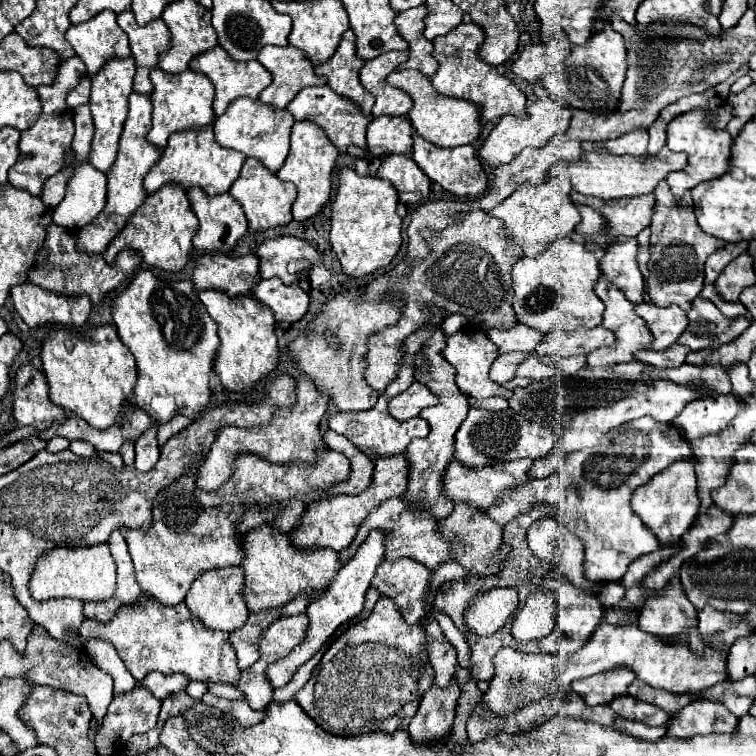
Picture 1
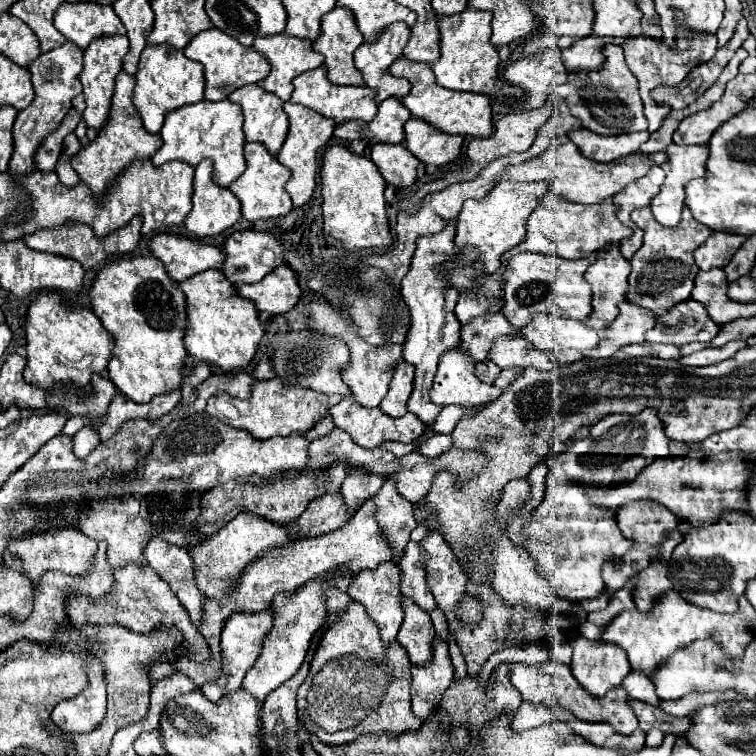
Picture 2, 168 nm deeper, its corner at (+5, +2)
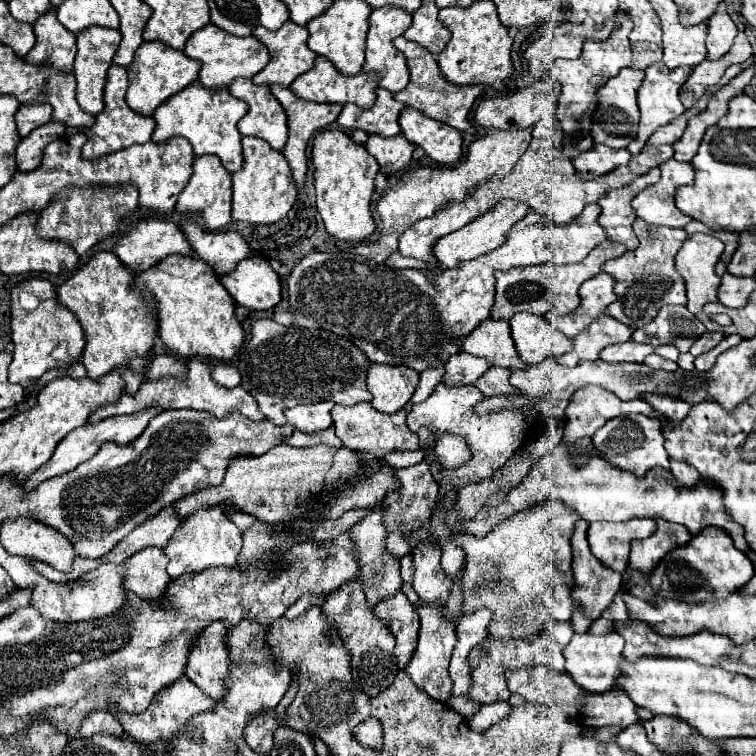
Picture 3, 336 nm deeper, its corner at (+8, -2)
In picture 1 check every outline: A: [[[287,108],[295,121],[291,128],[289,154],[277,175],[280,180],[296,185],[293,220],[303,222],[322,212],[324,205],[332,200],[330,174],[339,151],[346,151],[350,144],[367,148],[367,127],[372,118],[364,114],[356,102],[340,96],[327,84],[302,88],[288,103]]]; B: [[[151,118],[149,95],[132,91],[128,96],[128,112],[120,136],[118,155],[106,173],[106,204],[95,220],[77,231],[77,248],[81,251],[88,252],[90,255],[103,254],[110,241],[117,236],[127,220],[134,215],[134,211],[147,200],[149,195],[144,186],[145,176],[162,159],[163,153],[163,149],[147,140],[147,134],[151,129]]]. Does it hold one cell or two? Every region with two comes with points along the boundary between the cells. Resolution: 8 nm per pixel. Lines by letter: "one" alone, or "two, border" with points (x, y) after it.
A: two, border (295, 121), (304, 118), (314, 121), (338, 151)
B: one

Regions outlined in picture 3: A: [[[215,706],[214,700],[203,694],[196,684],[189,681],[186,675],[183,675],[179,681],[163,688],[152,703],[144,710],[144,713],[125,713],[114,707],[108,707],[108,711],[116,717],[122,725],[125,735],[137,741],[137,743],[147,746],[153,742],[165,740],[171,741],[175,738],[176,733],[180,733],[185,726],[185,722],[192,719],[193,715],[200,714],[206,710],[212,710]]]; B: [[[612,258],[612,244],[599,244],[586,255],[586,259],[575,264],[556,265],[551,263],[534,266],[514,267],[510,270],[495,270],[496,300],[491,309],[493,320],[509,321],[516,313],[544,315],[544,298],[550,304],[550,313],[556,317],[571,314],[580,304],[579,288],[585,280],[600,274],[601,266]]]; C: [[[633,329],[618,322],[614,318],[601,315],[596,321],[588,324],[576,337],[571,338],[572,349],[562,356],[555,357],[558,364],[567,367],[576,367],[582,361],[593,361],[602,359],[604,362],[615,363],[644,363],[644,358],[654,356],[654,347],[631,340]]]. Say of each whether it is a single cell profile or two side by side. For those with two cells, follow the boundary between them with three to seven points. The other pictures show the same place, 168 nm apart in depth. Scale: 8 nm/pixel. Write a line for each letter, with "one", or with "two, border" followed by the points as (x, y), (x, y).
A: one
B: one
C: two, border (630, 340), (607, 345), (599, 353), (599, 358)

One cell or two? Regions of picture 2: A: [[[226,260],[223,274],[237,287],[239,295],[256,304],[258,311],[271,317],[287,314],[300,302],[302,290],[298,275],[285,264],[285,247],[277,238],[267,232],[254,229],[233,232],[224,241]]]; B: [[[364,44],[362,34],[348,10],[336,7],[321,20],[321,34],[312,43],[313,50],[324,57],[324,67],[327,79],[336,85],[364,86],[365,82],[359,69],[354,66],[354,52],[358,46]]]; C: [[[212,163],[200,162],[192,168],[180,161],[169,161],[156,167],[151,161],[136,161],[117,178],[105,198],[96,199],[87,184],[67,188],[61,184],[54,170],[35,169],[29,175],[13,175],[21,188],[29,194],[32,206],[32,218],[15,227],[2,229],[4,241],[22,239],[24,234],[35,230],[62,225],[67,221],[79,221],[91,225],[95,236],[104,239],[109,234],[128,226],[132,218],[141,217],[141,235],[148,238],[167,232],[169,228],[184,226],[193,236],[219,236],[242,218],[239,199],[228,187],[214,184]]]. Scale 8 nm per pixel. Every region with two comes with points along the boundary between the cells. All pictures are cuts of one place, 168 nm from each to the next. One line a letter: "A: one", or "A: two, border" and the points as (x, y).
A: two, border (284, 264), (277, 266), (258, 281), (243, 283), (237, 287)
B: one
C: two, border (194, 169), (192, 175), (191, 209), (184, 218), (184, 225)

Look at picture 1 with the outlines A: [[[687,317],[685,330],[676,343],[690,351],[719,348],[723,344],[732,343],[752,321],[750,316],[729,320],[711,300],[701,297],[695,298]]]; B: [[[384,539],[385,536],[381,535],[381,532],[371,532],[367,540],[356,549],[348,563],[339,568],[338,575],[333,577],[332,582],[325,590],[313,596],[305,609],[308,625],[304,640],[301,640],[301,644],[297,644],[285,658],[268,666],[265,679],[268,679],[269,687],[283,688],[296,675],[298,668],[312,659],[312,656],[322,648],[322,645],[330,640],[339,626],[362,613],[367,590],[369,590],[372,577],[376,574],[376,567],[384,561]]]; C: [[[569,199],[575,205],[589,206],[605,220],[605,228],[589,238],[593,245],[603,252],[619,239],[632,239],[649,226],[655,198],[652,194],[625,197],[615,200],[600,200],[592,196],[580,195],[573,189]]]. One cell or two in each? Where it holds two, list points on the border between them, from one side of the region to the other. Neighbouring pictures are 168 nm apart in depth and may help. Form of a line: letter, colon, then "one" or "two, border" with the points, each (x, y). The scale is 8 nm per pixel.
A: one
B: one
C: one

